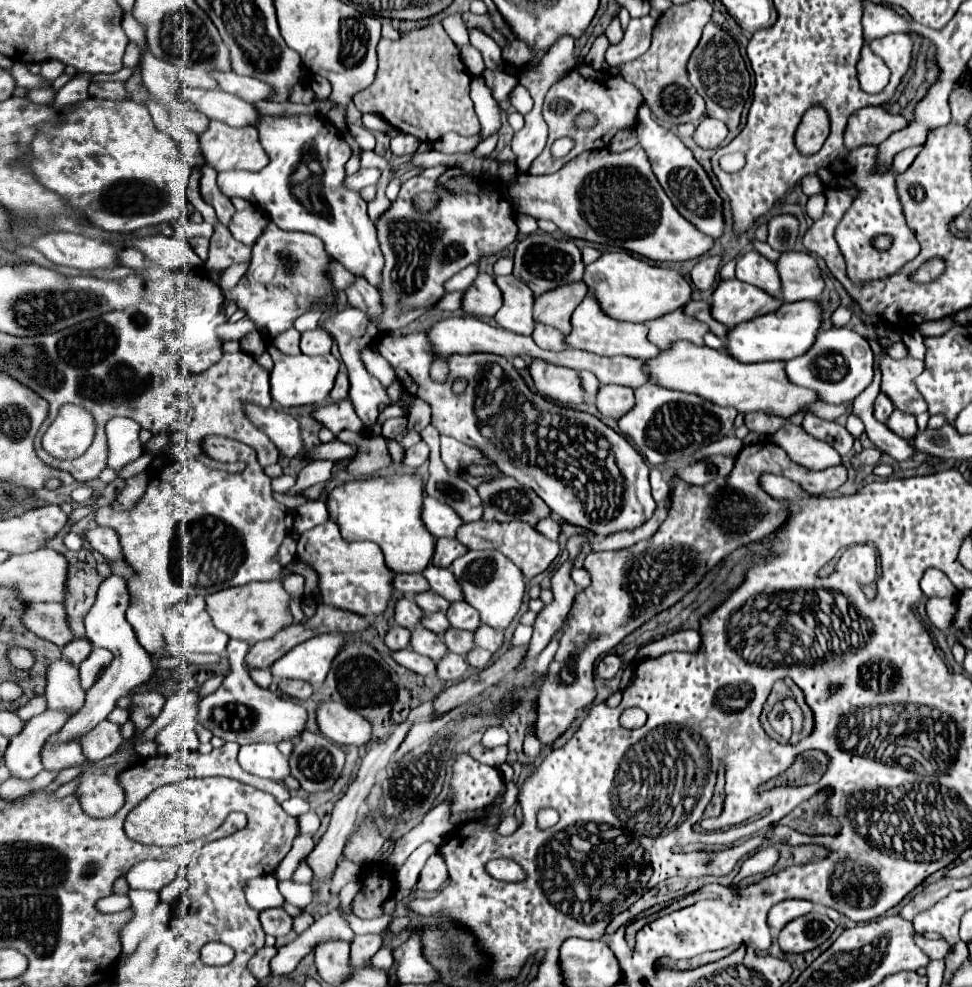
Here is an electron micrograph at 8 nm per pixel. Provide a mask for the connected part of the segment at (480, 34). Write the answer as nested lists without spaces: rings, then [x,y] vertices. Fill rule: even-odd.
[[[478,27],[470,29],[470,43],[482,53],[488,69],[502,69],[504,67],[498,43],[490,35],[486,35],[482,29],[478,29]]]

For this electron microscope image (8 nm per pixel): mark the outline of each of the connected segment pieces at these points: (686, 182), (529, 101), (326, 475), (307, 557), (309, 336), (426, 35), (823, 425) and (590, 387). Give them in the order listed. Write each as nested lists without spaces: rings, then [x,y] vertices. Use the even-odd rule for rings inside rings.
[[[644,105],[638,111],[636,133],[638,133],[640,147],[650,157],[654,175],[658,177],[664,193],[670,197],[670,201],[674,203],[678,213],[682,213],[682,217],[686,217],[686,221],[690,221],[702,233],[706,233],[706,235],[710,235],[714,239],[722,237],[722,231],[724,231],[722,197],[716,193],[716,189],[714,189],[708,173],[704,171],[704,167],[694,159],[694,153],[672,131],[668,131],[666,127],[658,125],[652,119],[648,105]]]
[[[518,85],[518,87],[514,89],[510,103],[512,103],[512,105],[514,105],[514,109],[516,109],[518,113],[522,113],[522,115],[526,115],[534,105],[534,101],[532,97],[530,97],[530,93],[528,93],[522,85]]]
[[[314,461],[314,463],[308,463],[302,471],[300,471],[300,475],[298,475],[298,479],[296,479],[296,485],[294,487],[290,487],[284,495],[288,495],[288,497],[294,497],[294,495],[298,495],[300,491],[304,491],[304,489],[308,489],[310,485],[314,485],[314,483],[324,483],[324,481],[328,481],[330,479],[330,469],[332,469],[332,461]]]
[[[328,521],[301,534],[296,557],[318,573],[318,587],[324,605],[334,605],[338,609],[352,611],[362,617],[380,615],[386,609],[392,593],[390,581],[394,573],[388,571],[384,555],[376,543],[348,543],[342,539],[338,525]]]
[[[314,329],[314,331],[306,331],[302,333],[300,339],[300,351],[304,355],[326,355],[332,349],[332,337],[322,331],[322,329]]]
[[[430,19],[424,27],[402,33],[400,39],[380,39],[376,81],[354,95],[362,113],[380,113],[400,133],[418,137],[422,143],[434,143],[448,131],[472,137],[480,131],[474,123],[470,99],[471,77],[454,43],[442,43],[442,23]]]
[[[806,415],[802,427],[816,439],[826,441],[828,445],[832,445],[842,457],[846,453],[850,453],[852,445],[854,445],[854,437],[846,431],[844,425],[836,423],[836,421],[824,421],[816,415]]]
[[[582,371],[582,373],[580,373],[580,379],[582,379],[582,387],[584,387],[584,391],[586,391],[586,401],[588,401],[588,403],[594,403],[596,393],[598,393],[598,389],[600,389],[600,381],[598,381],[590,371]]]

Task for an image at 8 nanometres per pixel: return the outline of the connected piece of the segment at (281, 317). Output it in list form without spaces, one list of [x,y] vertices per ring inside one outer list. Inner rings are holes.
[[[268,223],[262,237],[252,247],[252,263],[238,285],[226,293],[226,301],[234,299],[238,309],[246,311],[256,323],[256,329],[274,339],[278,333],[292,327],[292,323],[306,311],[328,313],[336,307],[336,289],[328,267],[334,259],[326,253],[322,241],[316,235],[282,231],[274,223]]]

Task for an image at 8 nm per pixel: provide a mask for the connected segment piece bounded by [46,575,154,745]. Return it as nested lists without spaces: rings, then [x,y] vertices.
[[[110,575],[102,581],[98,597],[92,605],[92,609],[88,611],[84,625],[86,625],[86,637],[92,641],[92,645],[104,647],[108,651],[112,651],[114,659],[108,665],[106,673],[92,685],[92,689],[86,691],[86,703],[84,707],[54,735],[50,735],[46,739],[46,745],[58,745],[62,741],[74,741],[82,735],[86,735],[96,723],[100,723],[102,719],[106,719],[110,715],[110,711],[116,707],[116,701],[120,697],[130,695],[130,691],[142,683],[146,683],[150,679],[150,675],[154,673],[154,663],[152,657],[146,653],[146,649],[138,643],[134,629],[130,627],[130,623],[126,621],[126,609],[130,605],[130,597],[128,597],[128,589],[126,589],[126,581],[122,577]]]

